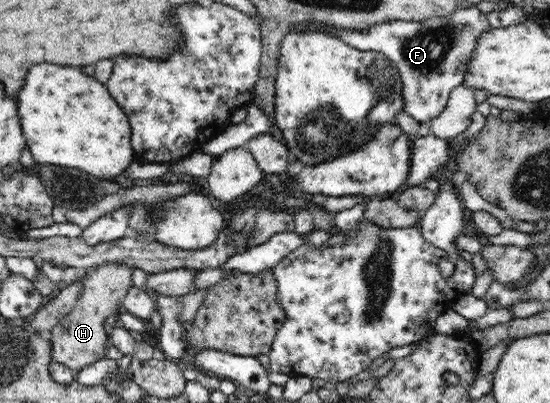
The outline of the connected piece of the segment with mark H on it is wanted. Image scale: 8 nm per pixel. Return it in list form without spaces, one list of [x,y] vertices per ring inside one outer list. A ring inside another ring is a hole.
[[[103,262],[98,266],[80,271],[82,290],[73,311],[65,315],[53,329],[50,329],[51,358],[73,371],[81,371],[85,365],[105,358],[103,351],[109,344],[106,319],[117,314],[123,296],[132,288],[133,270],[129,264]]]

